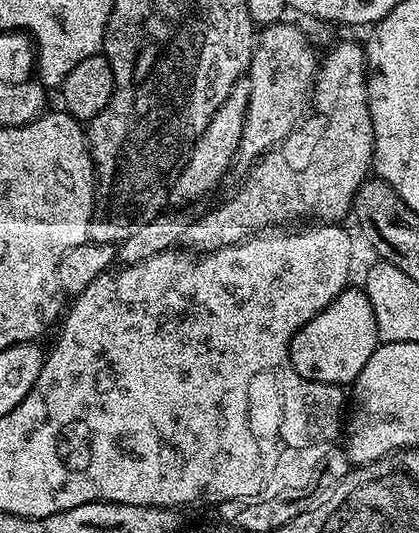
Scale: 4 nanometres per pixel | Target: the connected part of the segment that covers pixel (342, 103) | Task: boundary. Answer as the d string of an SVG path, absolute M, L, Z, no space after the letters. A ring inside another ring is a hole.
M340 42L325 58L323 55L316 72L316 82L312 86L310 106L311 113L292 131L292 135L256 159L232 198L214 207L209 214L189 221L179 241L185 251L197 255L209 254L212 250L244 242L269 228L288 228L309 220L320 224L340 224L345 221L344 217L347 219L351 215L358 188L369 181L374 166L372 149L376 146L368 103L368 56L361 43L359 46L356 42Z

